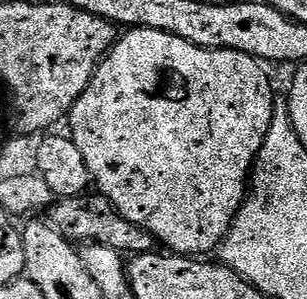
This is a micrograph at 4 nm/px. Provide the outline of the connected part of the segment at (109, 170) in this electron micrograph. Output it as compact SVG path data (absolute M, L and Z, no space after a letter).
M134 27L126 30L105 54L105 58L97 66L97 72L91 77L87 89L79 97L79 101L75 101L72 111L67 116L71 138L75 141L75 145L79 145L79 153L83 153L87 161L89 177L95 184L96 190L113 202L115 209L123 213L127 221L147 229L152 233L154 240L172 254L205 257L208 256L205 255L208 251L216 252L227 237L237 211L245 203L249 180L253 173L253 163L257 160L259 149L263 149L263 141L267 141L267 129L271 129L275 98L273 99L273 87L269 84L264 69L266 70L258 60L247 53L191 45L191 41L183 37L175 37L171 33L163 33L159 29Z

